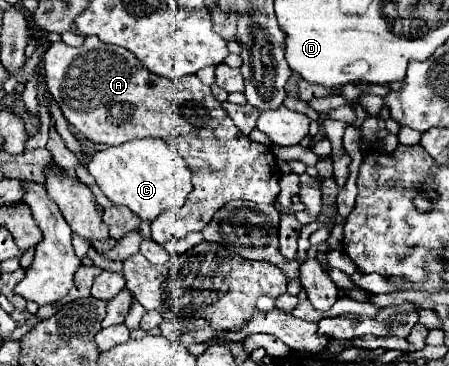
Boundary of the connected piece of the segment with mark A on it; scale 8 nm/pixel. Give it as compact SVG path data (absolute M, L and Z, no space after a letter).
M84 37L84 43L80 47L68 47L62 41L50 45L50 49L44 53L44 81L52 99L62 109L66 121L74 125L80 133L84 133L90 141L100 145L122 145L132 139L156 137L164 139L186 161L188 169L192 171L194 189L190 191L182 209L170 213L166 219L164 215L160 215L150 225L152 239L160 245L174 237L180 239L188 233L202 231L210 223L212 215L228 201L244 199L254 203L274 203L280 193L282 173L278 173L278 165L270 149L244 137L232 123L228 113L222 109L222 105L214 99L210 87L204 85L196 75L182 77L180 81L156 77L146 69L140 69L136 57L132 57L132 53L128 53L126 49L104 45L98 37Z

